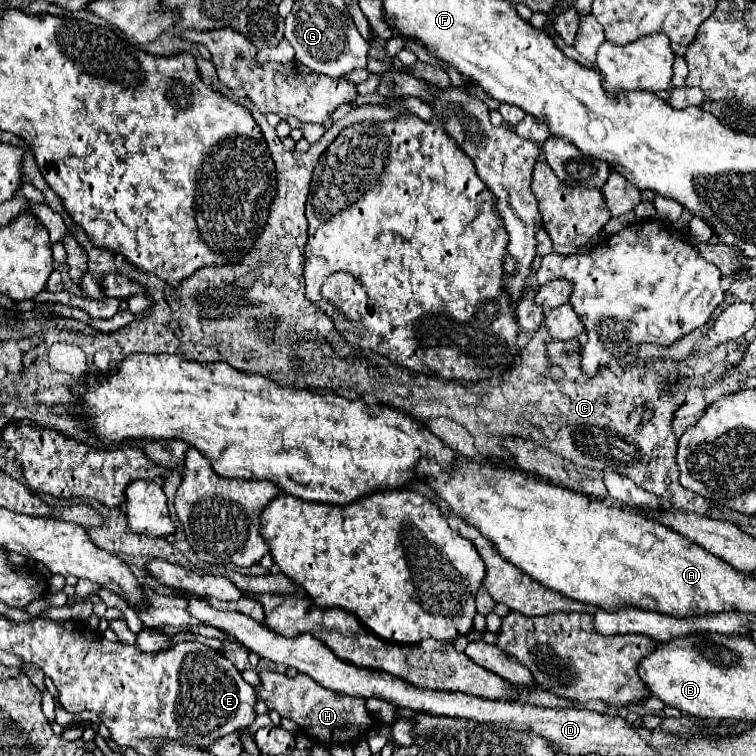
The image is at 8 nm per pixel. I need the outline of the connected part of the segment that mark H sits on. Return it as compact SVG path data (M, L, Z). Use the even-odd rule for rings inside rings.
M261 671L259 679L261 683L255 687L257 699L265 701L267 709L275 709L281 717L293 719L299 729L315 743L321 743L325 747L333 743L351 743L351 739L357 739L373 725L373 717L365 709L365 699L329 691L315 683L309 675L297 673L295 677L287 677L277 671ZM351 727L355 727L355 735L351 735Z

